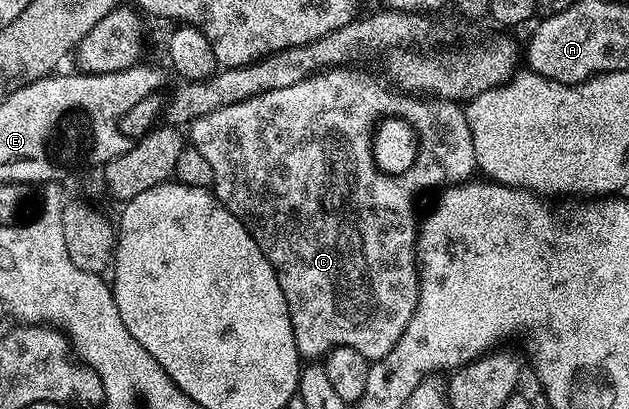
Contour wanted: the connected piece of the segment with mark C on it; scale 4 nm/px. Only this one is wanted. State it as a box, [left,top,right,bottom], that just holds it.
[190,68,478,360]

